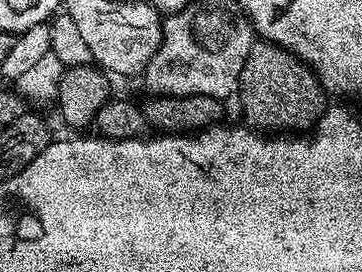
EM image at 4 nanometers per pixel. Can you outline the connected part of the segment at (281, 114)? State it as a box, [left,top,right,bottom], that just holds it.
[238,41,329,133]

